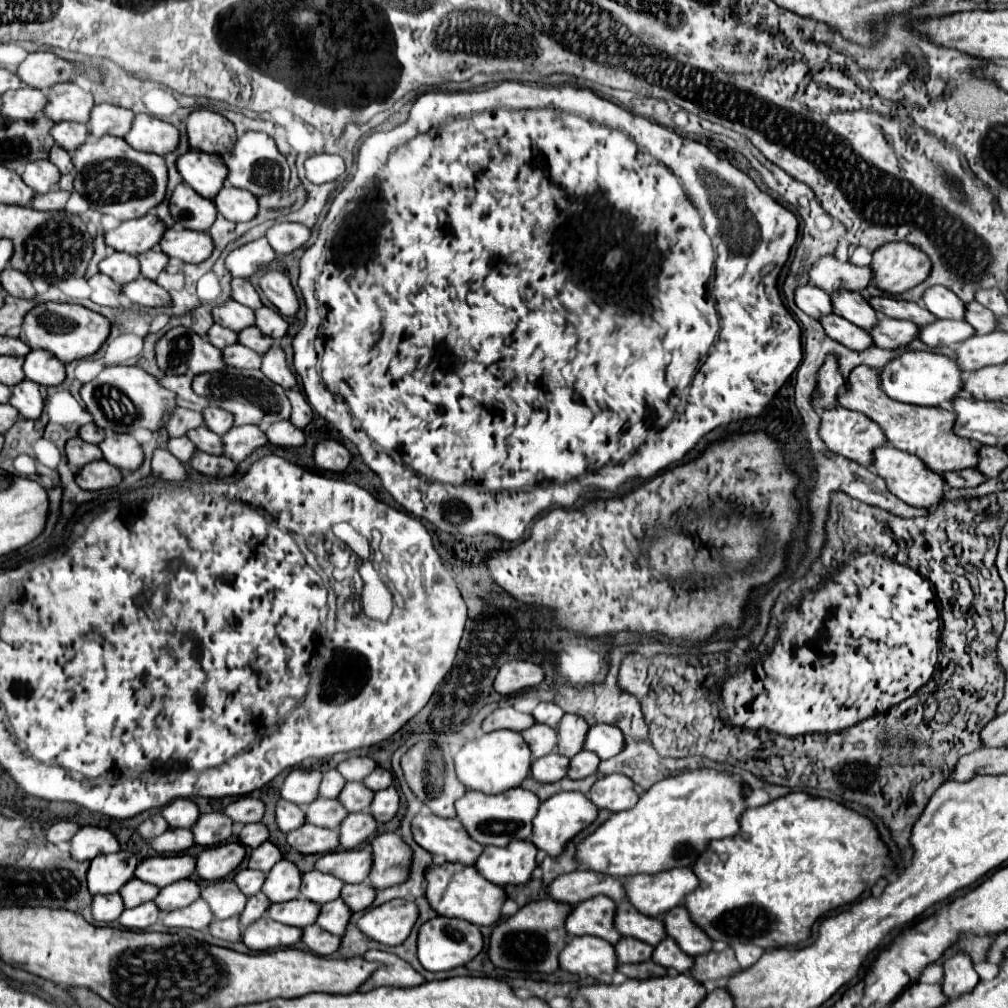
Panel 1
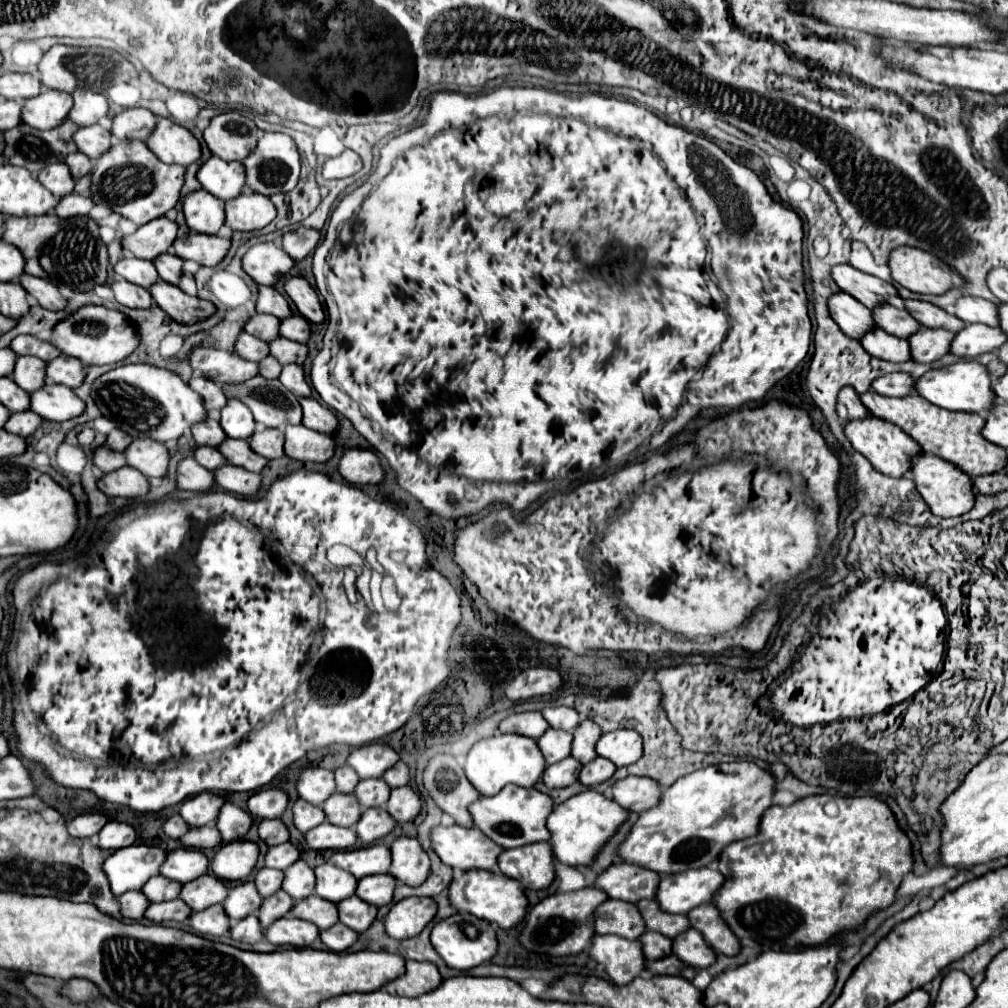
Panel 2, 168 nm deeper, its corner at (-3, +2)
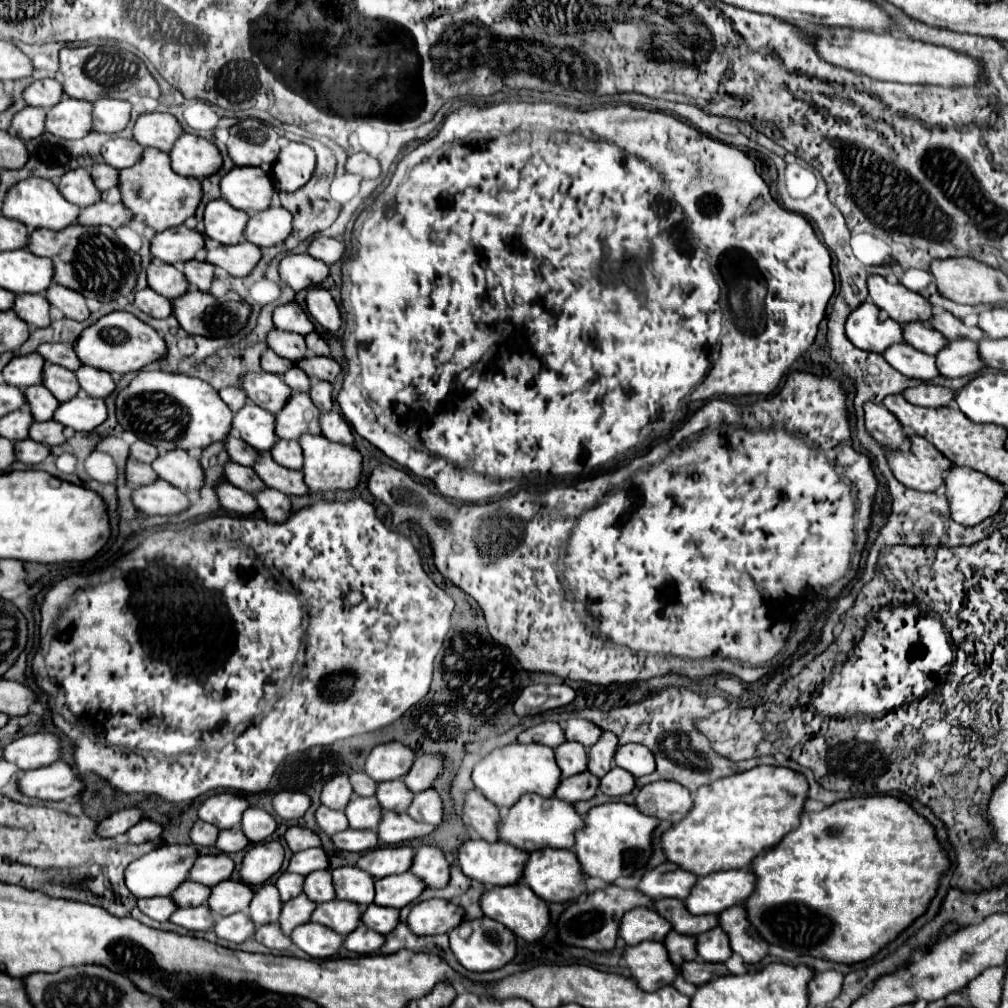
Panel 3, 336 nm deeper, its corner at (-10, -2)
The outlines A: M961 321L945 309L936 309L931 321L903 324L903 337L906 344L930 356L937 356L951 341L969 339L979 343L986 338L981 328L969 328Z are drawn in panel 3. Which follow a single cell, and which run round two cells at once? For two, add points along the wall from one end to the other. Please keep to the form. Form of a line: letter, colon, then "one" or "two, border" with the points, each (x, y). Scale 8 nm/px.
A: two, border (931, 321), (930, 323), (948, 341)

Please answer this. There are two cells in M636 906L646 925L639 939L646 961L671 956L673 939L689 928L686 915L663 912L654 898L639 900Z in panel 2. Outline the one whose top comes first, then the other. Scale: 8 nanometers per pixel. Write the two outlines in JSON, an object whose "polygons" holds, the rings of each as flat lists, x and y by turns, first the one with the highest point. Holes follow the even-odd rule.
{"polygons":[[[654,898,639,900,636,906,648,931,659,932,662,936,676,939,676,936,689,928,686,915,663,912]],[[645,930,640,936,642,952,646,961,659,960,672,955,673,939,659,932]]]}

